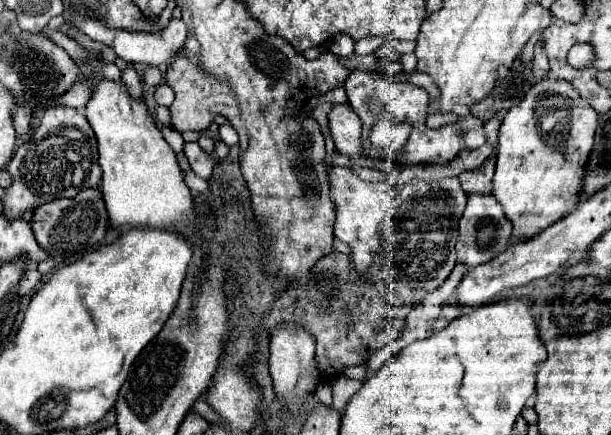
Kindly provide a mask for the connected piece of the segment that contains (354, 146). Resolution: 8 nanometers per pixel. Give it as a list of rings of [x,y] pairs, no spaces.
[[[347,102],[333,106],[329,112],[329,126],[339,152],[347,154],[349,158],[361,156],[361,120]]]

